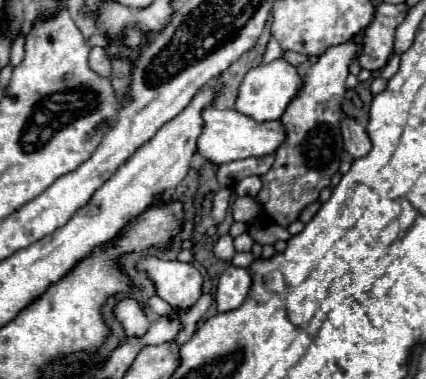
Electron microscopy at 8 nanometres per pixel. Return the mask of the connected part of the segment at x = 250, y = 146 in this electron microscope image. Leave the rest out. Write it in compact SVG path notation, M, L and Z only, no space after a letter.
M206 107L202 111L204 119L204 129L198 137L198 151L204 159L208 159L212 165L222 165L246 157L264 157L274 153L280 143L284 141L284 127L280 121L268 121L268 123L256 123L246 115L240 115L238 111L232 109L216 109L216 107Z

